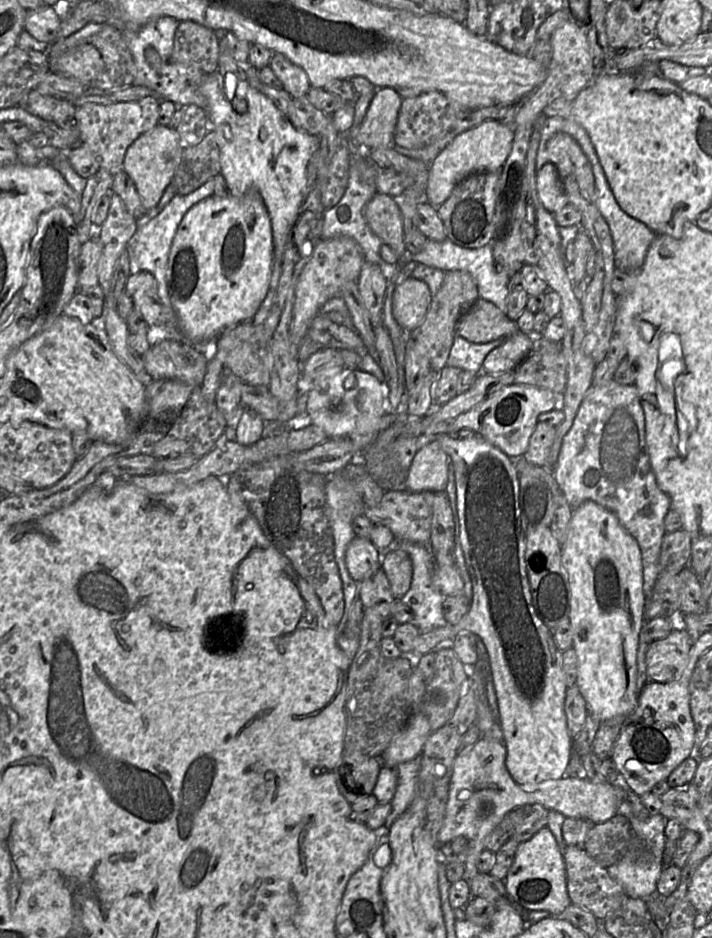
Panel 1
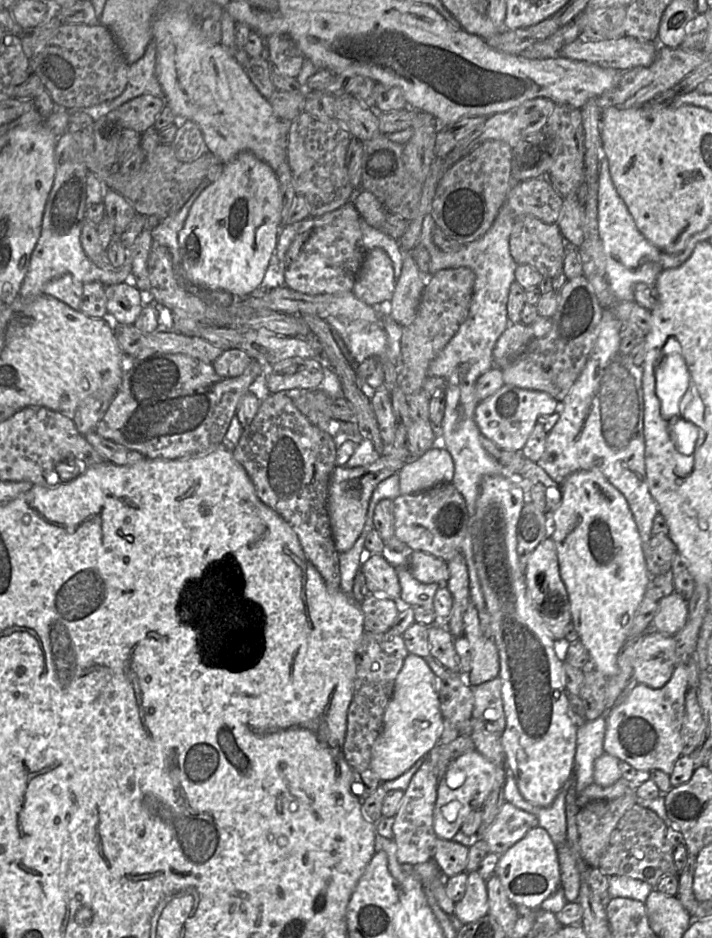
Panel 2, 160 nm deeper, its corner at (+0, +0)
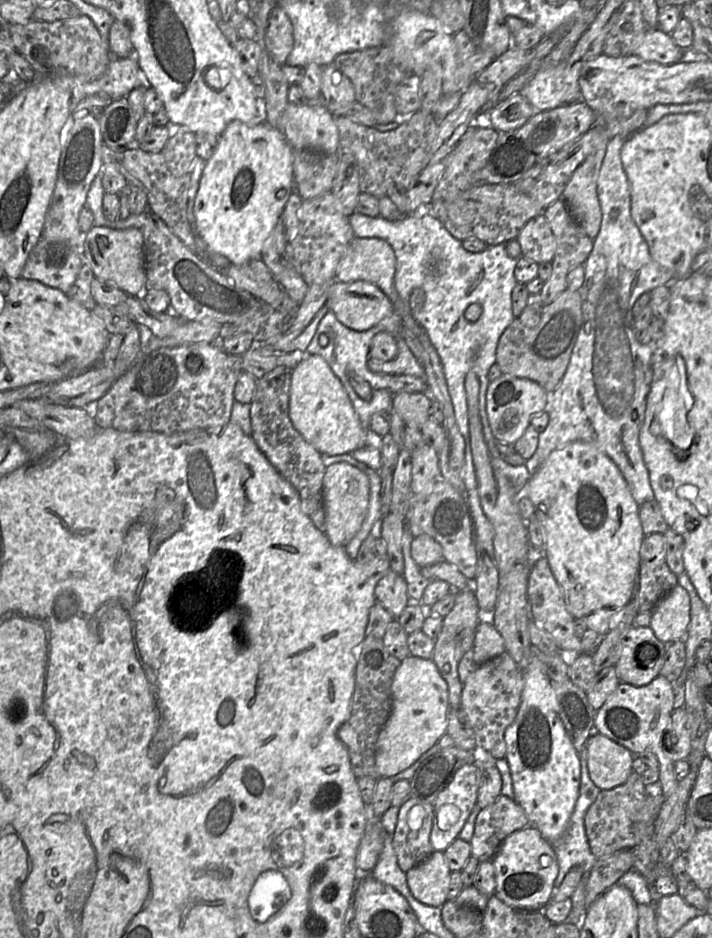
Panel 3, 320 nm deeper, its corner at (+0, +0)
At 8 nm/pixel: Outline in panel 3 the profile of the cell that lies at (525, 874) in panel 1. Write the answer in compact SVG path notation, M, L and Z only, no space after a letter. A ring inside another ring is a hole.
M528 825L510 834L492 858L495 895L505 904L521 910L541 910L550 902L559 872L556 853L537 828Z

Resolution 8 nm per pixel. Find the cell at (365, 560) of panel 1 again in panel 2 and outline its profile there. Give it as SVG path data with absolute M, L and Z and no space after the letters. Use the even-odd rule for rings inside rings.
M367 554L360 570L371 593L398 600L401 587L397 569L382 554Z

